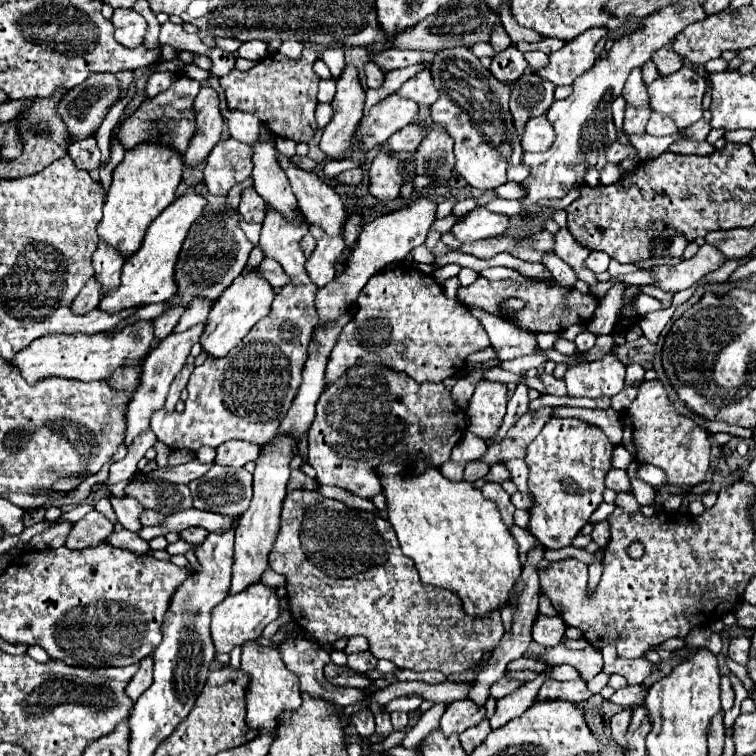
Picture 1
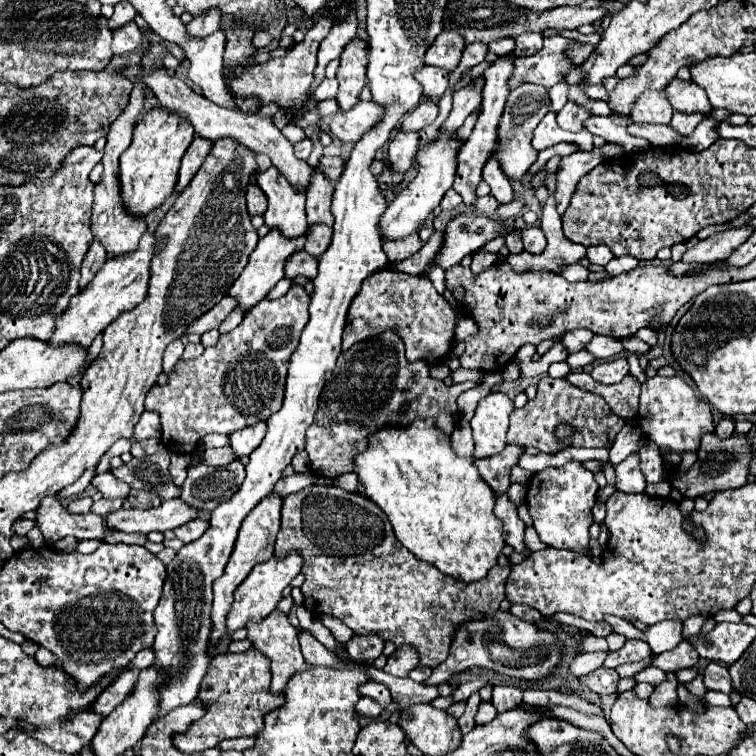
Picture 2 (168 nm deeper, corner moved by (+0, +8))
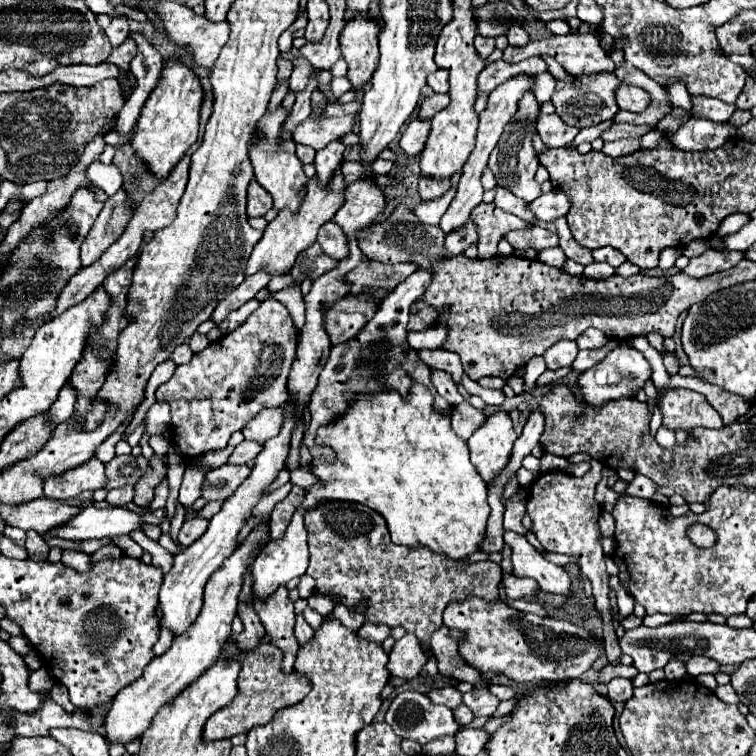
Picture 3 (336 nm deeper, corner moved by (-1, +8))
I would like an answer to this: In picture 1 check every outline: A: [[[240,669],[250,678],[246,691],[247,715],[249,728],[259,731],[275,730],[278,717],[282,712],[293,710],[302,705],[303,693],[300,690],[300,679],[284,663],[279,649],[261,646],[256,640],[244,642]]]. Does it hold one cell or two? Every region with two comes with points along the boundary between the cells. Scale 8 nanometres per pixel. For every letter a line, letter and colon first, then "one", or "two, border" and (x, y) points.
A: one

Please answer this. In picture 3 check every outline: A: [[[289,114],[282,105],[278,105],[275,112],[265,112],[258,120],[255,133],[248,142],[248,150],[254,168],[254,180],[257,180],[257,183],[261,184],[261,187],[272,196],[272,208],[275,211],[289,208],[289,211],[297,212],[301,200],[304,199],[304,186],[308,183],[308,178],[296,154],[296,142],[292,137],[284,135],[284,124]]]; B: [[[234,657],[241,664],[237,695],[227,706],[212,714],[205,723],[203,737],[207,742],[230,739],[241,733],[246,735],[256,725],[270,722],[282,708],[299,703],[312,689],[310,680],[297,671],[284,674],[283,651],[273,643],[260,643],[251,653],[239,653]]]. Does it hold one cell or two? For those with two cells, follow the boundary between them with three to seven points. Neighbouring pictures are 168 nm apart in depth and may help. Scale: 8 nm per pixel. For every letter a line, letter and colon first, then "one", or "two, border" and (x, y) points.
A: one
B: one

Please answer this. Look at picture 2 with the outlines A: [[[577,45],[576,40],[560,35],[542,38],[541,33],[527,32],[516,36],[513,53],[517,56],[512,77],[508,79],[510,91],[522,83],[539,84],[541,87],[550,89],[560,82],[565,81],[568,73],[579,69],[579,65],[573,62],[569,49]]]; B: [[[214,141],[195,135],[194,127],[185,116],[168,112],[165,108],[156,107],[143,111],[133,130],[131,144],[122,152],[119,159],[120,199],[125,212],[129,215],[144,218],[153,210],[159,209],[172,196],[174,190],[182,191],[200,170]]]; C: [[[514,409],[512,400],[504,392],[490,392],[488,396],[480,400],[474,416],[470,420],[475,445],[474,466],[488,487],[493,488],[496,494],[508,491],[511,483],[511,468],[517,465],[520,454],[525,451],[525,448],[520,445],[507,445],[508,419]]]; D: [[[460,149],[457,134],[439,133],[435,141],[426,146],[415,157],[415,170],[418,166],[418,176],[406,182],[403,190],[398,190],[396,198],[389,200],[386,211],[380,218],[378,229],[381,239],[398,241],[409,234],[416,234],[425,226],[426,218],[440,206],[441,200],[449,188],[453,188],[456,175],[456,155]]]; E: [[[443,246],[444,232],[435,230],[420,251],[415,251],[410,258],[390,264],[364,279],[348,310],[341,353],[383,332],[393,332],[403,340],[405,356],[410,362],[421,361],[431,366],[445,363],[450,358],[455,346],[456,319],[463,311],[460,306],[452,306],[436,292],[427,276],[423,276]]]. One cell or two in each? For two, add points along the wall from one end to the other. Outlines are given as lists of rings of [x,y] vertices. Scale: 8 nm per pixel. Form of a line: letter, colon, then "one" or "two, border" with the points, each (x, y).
A: two, border (543, 38), (542, 46), (538, 51), (531, 55), (517, 57)
B: two, border (194, 134), (181, 158), (175, 189)
C: two, border (507, 445), (493, 455), (473, 458)
D: one
E: two, border (390, 266), (409, 274), (417, 273), (422, 275)

